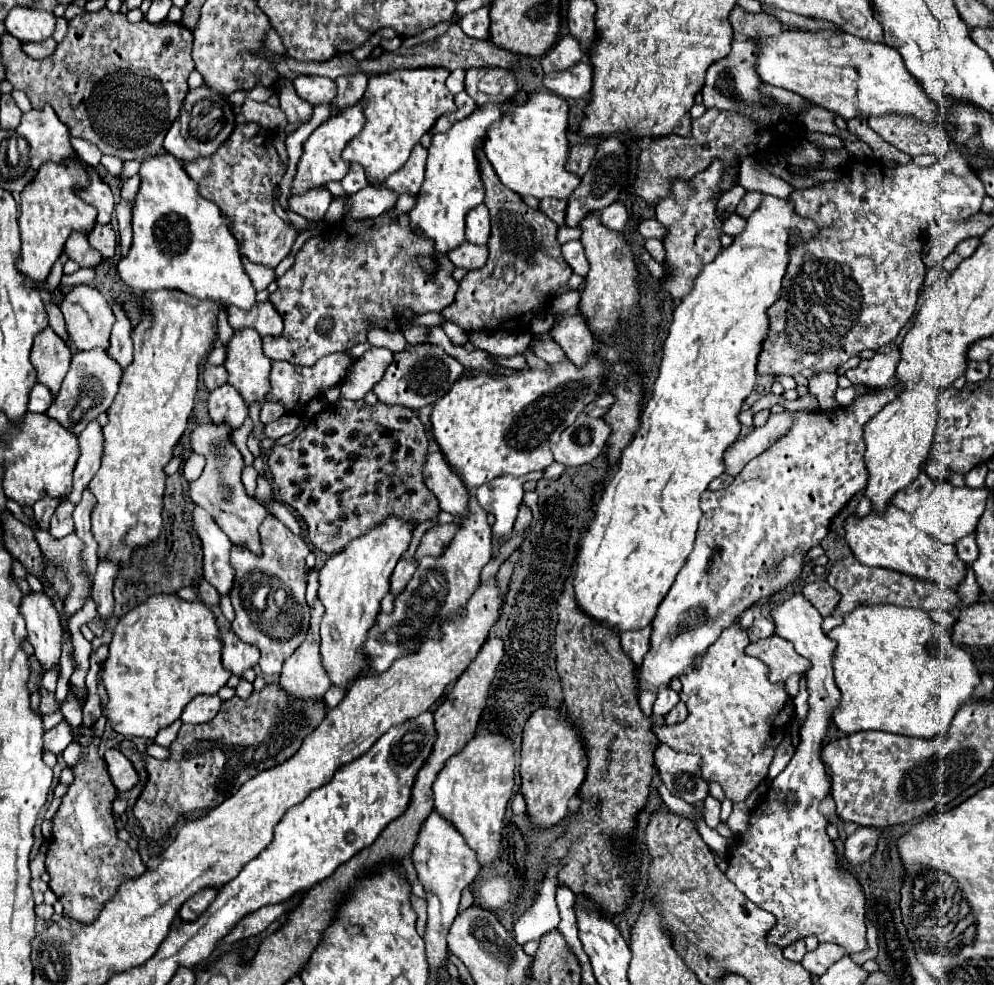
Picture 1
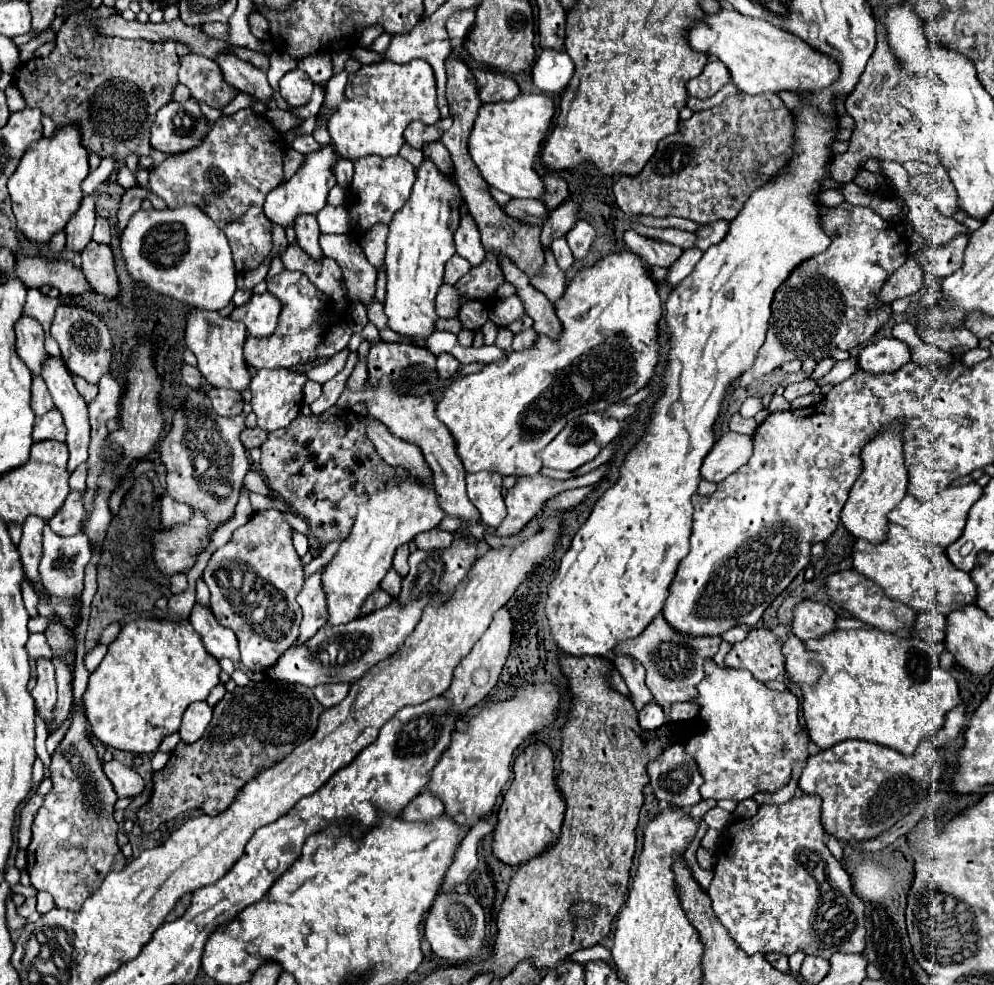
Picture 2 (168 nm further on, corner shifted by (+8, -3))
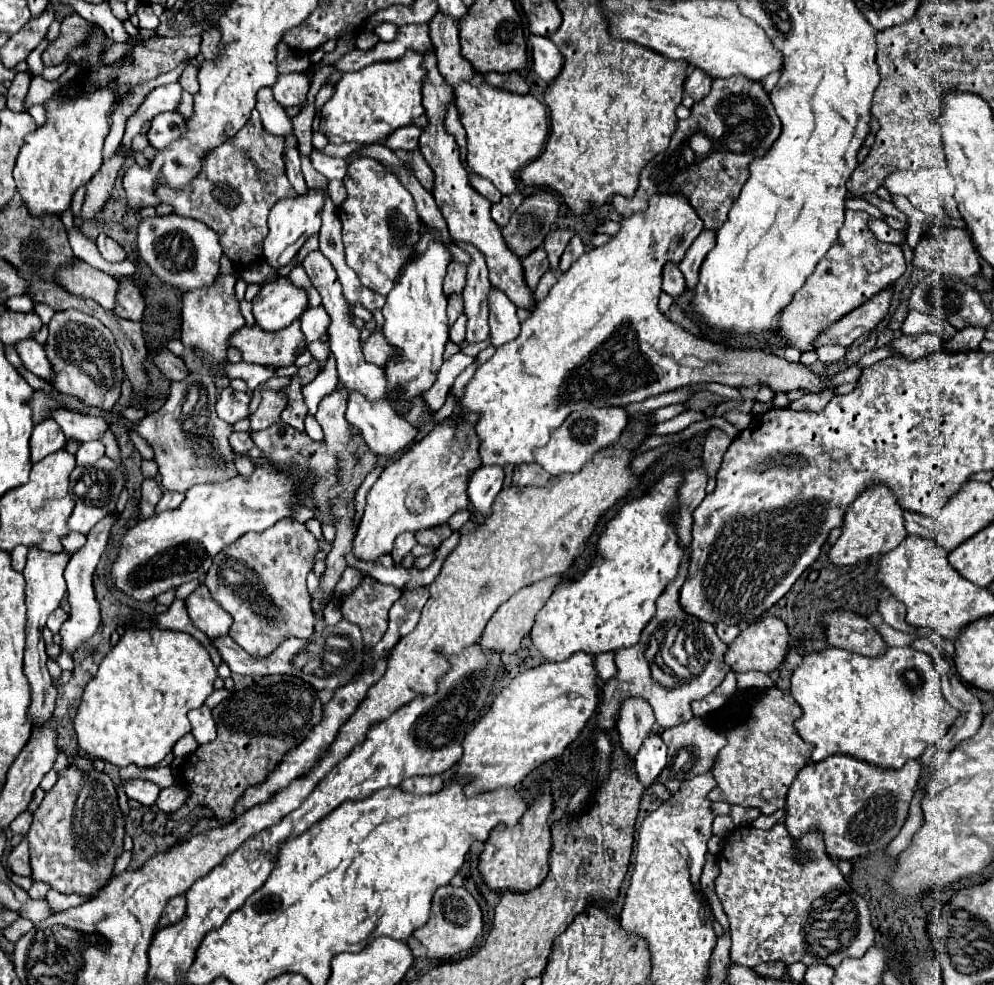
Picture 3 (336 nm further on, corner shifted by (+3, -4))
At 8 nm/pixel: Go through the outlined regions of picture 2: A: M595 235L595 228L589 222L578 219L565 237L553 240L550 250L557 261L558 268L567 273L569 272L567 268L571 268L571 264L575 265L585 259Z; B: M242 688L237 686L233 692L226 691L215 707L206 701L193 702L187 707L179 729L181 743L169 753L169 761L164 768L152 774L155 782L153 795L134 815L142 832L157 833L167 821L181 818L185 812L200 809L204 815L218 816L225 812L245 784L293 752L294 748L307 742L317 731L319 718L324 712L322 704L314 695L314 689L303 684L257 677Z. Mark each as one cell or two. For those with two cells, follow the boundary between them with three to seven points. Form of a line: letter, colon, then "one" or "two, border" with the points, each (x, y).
A: two, border (564, 237), (569, 250), (575, 263)
B: two, border (212, 707), (211, 718), (203, 734), (190, 743), (182, 742)

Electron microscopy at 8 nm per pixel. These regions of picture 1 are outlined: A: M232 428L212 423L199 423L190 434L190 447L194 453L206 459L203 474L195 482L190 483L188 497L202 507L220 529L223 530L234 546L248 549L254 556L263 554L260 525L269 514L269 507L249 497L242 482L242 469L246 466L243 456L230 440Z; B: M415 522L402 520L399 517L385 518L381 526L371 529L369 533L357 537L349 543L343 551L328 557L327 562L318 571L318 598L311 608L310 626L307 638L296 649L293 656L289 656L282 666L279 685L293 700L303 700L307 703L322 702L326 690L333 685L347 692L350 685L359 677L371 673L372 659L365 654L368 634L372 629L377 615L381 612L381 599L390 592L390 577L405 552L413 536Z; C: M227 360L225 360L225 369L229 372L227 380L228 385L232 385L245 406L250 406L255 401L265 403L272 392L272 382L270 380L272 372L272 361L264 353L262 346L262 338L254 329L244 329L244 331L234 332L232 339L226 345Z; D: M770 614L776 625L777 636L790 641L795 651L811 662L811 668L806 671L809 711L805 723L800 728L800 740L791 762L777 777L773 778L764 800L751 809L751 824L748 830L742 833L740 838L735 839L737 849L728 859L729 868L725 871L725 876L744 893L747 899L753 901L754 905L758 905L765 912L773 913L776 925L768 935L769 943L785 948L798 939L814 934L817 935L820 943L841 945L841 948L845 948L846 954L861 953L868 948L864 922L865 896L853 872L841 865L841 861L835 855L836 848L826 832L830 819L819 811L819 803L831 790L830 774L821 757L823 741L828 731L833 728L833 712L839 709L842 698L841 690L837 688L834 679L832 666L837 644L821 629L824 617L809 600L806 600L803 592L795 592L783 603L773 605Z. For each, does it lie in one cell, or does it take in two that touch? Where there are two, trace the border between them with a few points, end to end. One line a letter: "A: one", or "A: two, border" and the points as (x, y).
A: one
B: two, border (316, 599), (323, 609), (319, 622), (320, 662), (331, 684)
C: one
D: one

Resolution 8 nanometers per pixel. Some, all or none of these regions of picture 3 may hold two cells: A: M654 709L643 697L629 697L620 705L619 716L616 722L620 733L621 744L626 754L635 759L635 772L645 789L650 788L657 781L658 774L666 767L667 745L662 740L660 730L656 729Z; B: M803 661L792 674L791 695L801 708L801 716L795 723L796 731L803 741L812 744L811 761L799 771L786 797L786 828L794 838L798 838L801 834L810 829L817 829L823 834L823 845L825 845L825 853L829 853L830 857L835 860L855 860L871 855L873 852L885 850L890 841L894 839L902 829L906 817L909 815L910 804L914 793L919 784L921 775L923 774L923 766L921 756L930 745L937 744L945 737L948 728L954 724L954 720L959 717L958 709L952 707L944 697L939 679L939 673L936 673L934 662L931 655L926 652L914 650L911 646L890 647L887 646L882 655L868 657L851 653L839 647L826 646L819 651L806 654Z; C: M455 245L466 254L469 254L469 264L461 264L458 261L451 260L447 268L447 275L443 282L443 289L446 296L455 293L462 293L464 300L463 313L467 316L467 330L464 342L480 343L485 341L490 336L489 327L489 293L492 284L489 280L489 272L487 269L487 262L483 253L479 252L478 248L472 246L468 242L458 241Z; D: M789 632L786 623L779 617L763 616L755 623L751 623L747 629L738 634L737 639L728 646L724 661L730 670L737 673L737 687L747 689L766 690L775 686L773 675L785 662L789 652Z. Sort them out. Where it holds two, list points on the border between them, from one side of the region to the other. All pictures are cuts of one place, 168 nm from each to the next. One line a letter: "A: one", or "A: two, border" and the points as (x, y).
A: two, border (655, 729), (652, 729), (644, 738), (634, 757)
B: two, border (920, 758), (910, 758), (899, 768), (886, 768), (841, 752), (811, 761)
C: two, border (467, 264), (465, 285), (461, 292)
D: two, border (737, 674), (748, 670), (758, 670), (772, 675)

